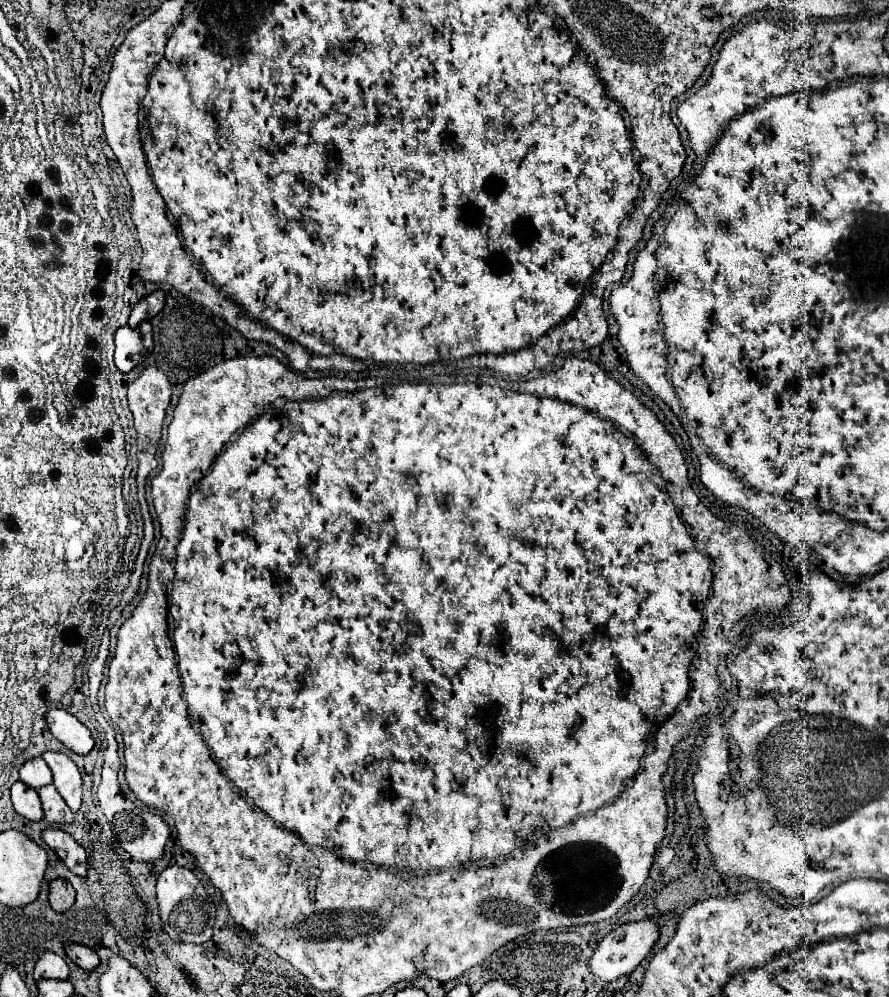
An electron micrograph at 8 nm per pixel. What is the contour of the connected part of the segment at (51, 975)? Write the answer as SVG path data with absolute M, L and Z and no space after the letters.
M44 952L34 968L34 980L64 980L68 978L68 964L54 952Z

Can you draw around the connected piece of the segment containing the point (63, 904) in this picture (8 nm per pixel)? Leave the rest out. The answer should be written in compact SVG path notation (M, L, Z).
M52 880L50 882L50 892L48 892L48 900L52 910L56 912L68 912L74 904L74 888L70 886L70 882L66 880Z

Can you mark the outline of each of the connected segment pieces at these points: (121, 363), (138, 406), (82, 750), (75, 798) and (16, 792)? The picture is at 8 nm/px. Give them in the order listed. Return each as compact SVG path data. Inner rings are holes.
M142 322L138 328L124 326L116 332L114 340L116 340L114 364L120 372L130 372L144 360L144 356L148 356L154 350L150 322Z
M148 366L142 370L142 374L130 384L128 388L128 404L130 404L130 410L134 414L134 428L138 432L138 440L136 440L136 446L138 446L138 478L136 482L138 484L144 484L148 474L158 466L156 462L156 450L158 450L158 440L160 440L160 430L162 430L162 424L164 424L164 414L166 414L166 408L170 406L170 396L172 396L172 390L170 390L170 382L166 378L166 374L154 366Z
M50 710L46 714L46 724L56 740L60 740L68 750L86 756L94 748L94 740L90 736L90 730L78 722L72 714L66 710Z
M46 752L42 756L54 774L54 786L72 812L80 810L82 802L82 776L76 764L60 752Z
M14 782L12 784L12 804L14 810L24 816L26 820L38 822L42 820L42 804L40 804L40 796L36 790L28 788L22 782Z

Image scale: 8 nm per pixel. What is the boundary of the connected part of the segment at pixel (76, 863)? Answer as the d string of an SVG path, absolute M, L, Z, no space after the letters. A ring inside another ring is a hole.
M46 830L42 834L42 838L76 876L82 876L82 878L86 876L86 872L88 872L86 850L70 834L66 834L62 830Z

